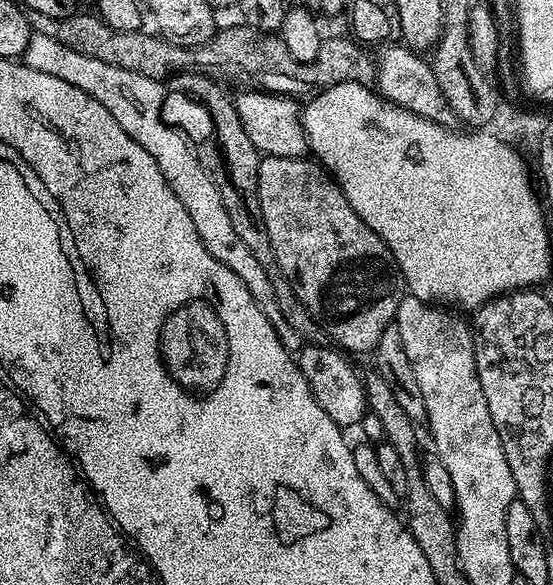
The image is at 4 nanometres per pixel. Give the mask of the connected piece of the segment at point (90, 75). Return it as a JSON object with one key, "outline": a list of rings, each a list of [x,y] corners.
{"outline":[[[32,33],[31,39],[23,46],[23,56],[21,61],[29,68],[37,72],[46,72],[48,76],[57,76],[57,80],[65,80],[81,92],[93,96],[93,100],[101,100],[105,108],[109,108],[113,120],[157,160],[157,168],[161,168],[161,176],[177,192],[177,200],[185,204],[185,212],[193,219],[193,228],[197,228],[197,236],[201,244],[225,268],[229,268],[249,288],[253,300],[263,309],[269,324],[279,334],[281,344],[286,350],[295,352],[304,345],[303,338],[292,333],[288,321],[280,311],[280,305],[274,296],[273,285],[269,284],[269,279],[265,276],[265,268],[257,264],[253,252],[241,244],[241,236],[233,229],[233,223],[229,221],[229,212],[225,212],[225,204],[221,204],[221,192],[217,192],[217,184],[207,174],[207,170],[199,162],[191,143],[183,137],[179,131],[172,126],[167,126],[161,116],[161,104],[163,103],[163,92],[165,89],[162,81],[150,78],[149,76],[137,76],[137,72],[128,72],[125,68],[117,68],[113,64],[104,64],[101,60],[93,60],[93,56],[81,56],[81,52],[73,52],[73,48],[65,48],[65,44],[60,44],[58,40],[53,40],[49,36],[41,36]]]}

